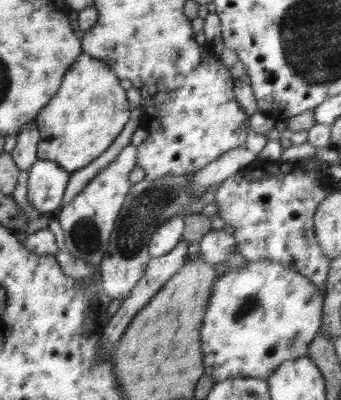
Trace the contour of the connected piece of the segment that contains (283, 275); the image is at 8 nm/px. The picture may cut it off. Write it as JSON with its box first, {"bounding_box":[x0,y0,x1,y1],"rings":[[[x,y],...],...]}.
{"bounding_box":[200,261,323,382],"rings":[[[247,261],[238,268],[228,268],[226,273],[218,275],[210,290],[200,329],[204,373],[216,382],[235,378],[267,381],[282,363],[307,356],[310,343],[320,335],[323,297],[310,279],[277,261]]]}

